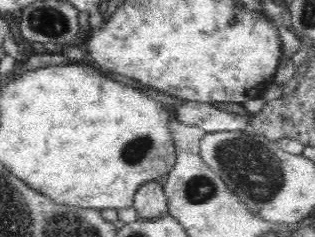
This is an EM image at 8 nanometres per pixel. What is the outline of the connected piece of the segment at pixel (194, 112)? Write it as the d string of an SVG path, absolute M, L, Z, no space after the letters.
M185 101L173 107L173 116L181 124L199 126L205 132L235 132L247 130L253 116L227 113L211 103Z

